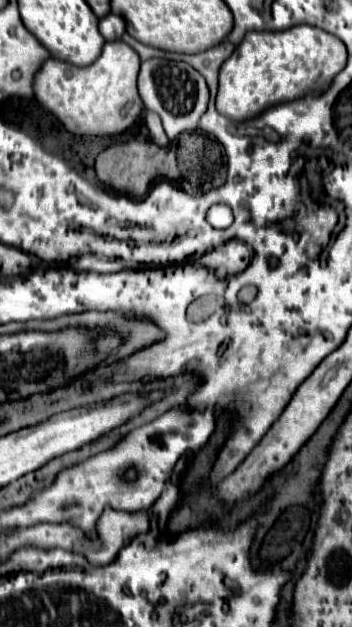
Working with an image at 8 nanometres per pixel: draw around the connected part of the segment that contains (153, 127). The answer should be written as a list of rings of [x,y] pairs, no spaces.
[[[145,110],[145,116],[143,118],[145,125],[148,127],[150,139],[153,140],[157,146],[165,146],[169,140],[167,140],[167,136],[165,136],[165,132],[163,132],[163,126],[161,126],[159,116]]]

